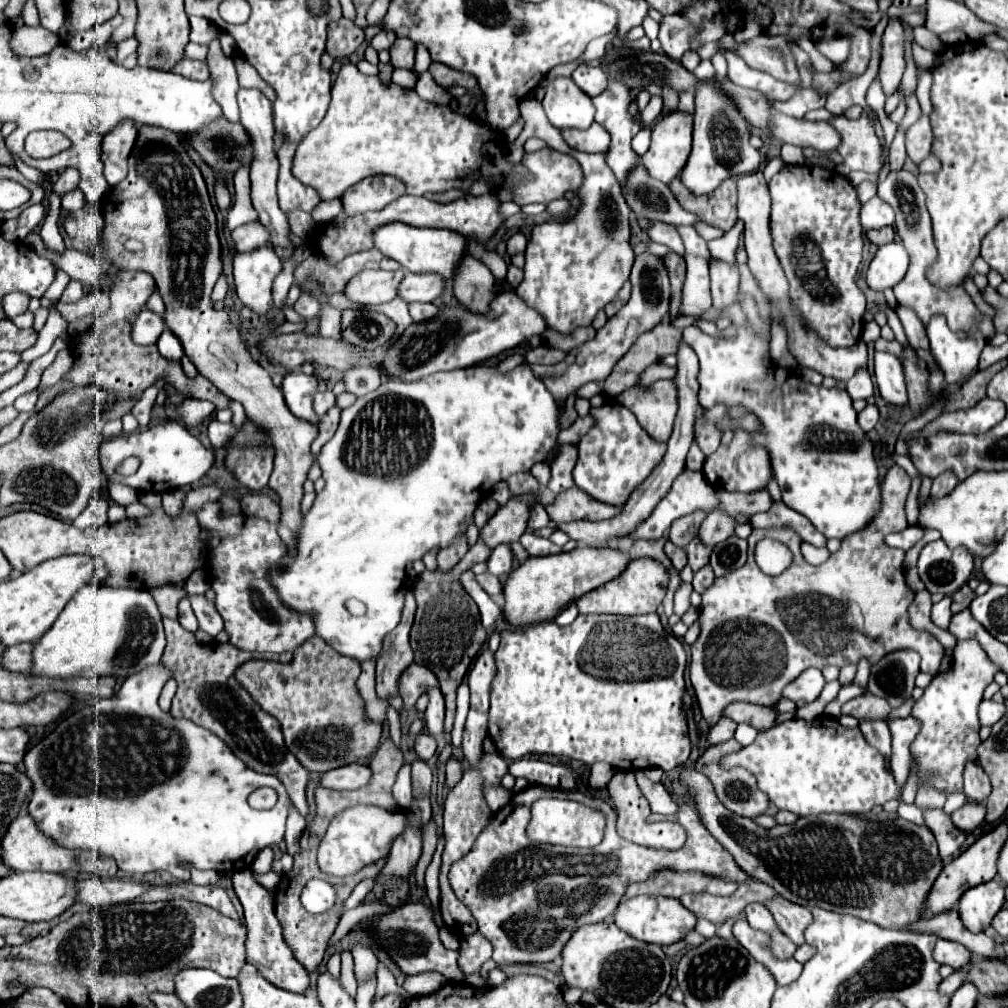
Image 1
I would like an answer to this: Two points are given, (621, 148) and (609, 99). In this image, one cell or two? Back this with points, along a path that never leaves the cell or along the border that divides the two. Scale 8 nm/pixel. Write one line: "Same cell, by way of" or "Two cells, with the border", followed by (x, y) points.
Same cell, by way of (624, 147)

